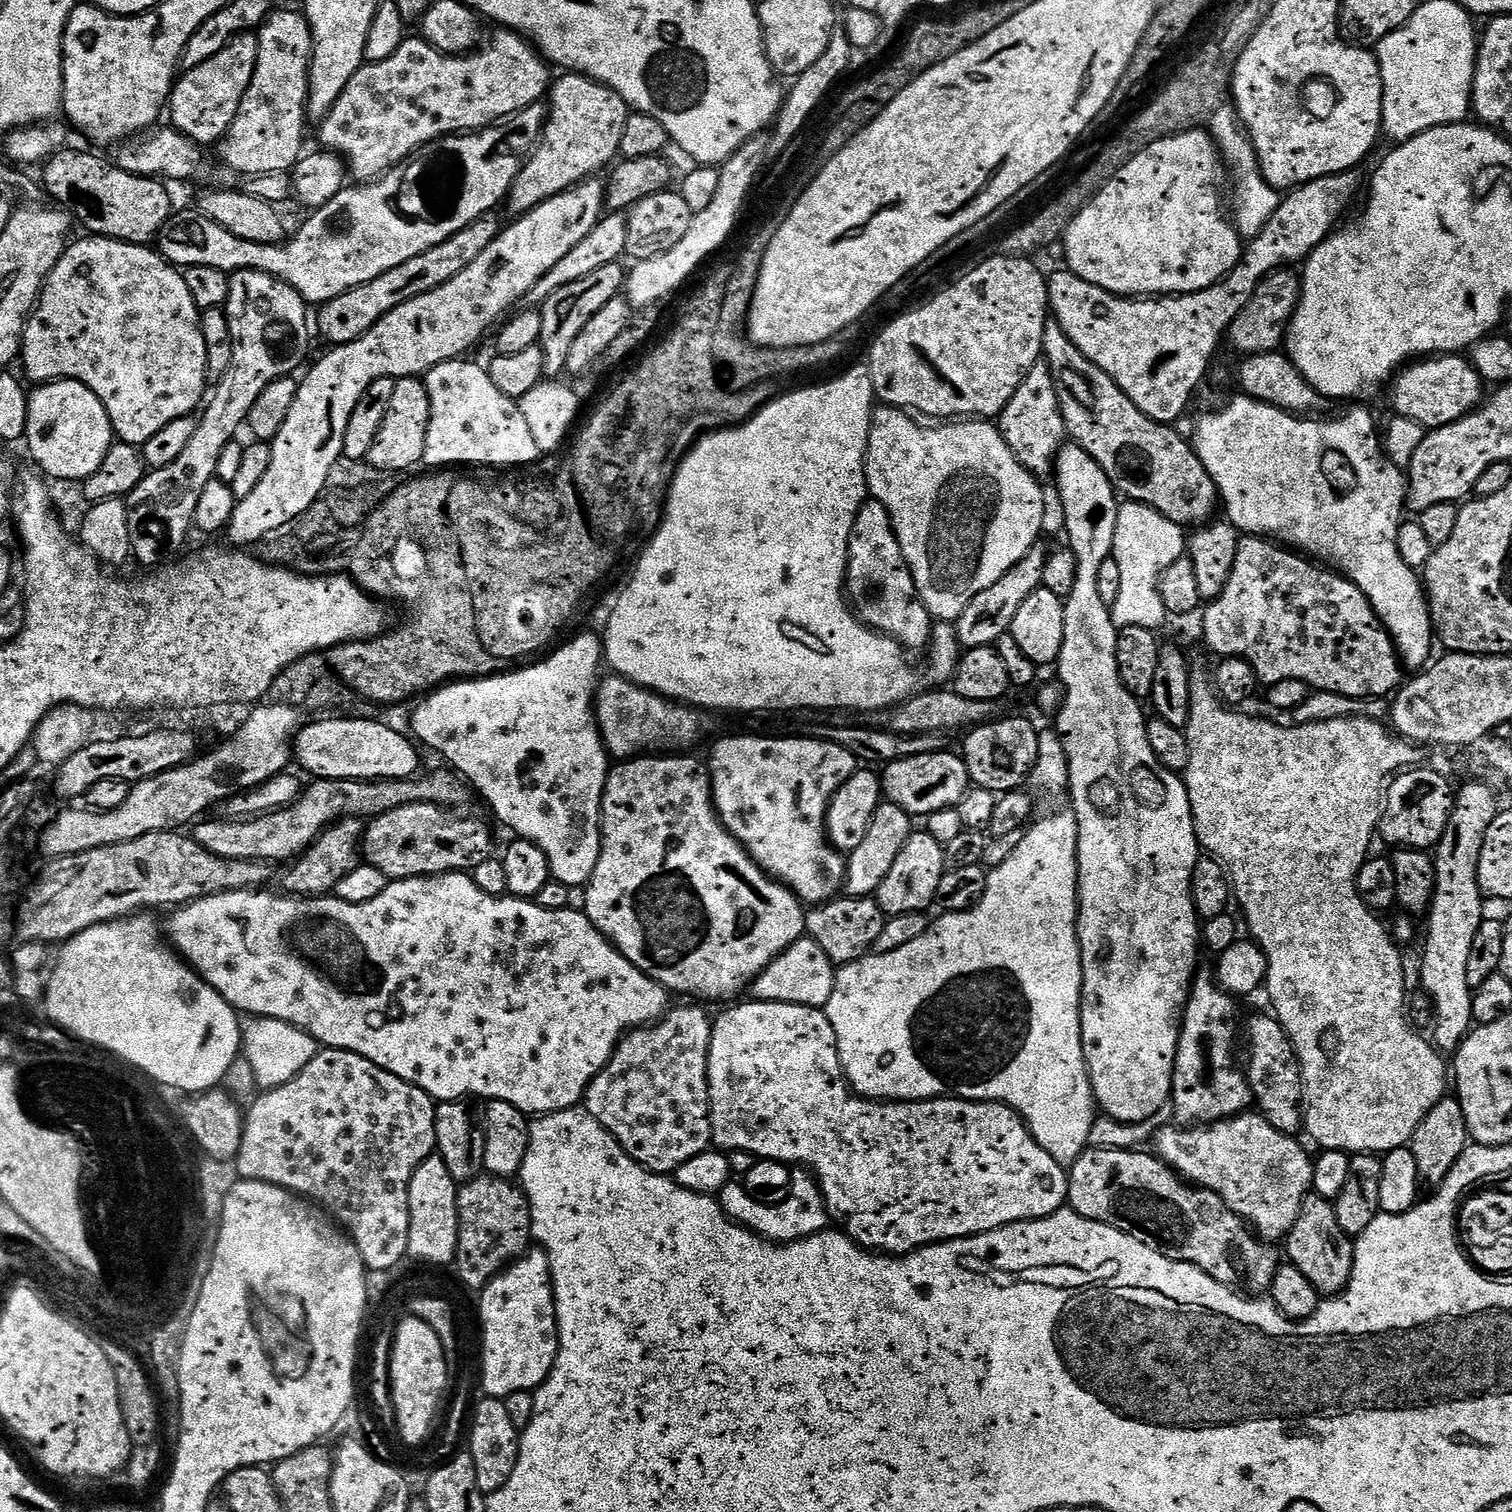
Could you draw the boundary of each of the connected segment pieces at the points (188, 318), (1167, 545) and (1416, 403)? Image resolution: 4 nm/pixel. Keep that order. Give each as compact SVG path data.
M85 235L85 240L73 239L64 249L62 258L54 266L54 270L44 282L44 291L36 305L36 311L28 318L28 325L24 328L24 343L22 345L22 364L24 360L23 375L36 380L37 385L47 384L54 380L77 380L86 385L106 406L108 417L112 423L113 433L123 443L142 446L162 426L170 426L183 416L193 415L201 407L205 399L204 384L209 383L208 367L206 366L206 342L202 338L200 329L201 309L197 308L194 298L190 294L190 286L186 286L184 274L175 264L169 264L155 247L142 244L127 244L121 240L111 240L105 236Z
M1126 500L1120 504L1112 558L1118 562L1118 570L1121 571L1121 589L1118 590L1117 601L1110 606L1111 620L1118 630L1142 626L1143 629L1157 631L1167 622L1165 603L1160 594L1160 575L1171 563L1183 559L1186 547L1186 534L1181 525L1170 522L1153 508L1136 501Z
M1445 354L1421 358L1397 371L1391 381L1392 412L1410 422L1418 422L1426 430L1450 426L1463 416L1475 412L1486 396L1480 375L1463 355Z

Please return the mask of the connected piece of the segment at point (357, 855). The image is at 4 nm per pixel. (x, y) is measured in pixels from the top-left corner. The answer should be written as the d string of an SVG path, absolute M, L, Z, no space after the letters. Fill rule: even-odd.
M349 818L325 828L315 844L291 865L284 876L285 893L293 896L327 896L335 893L338 882L362 864L362 841L366 824L363 819Z

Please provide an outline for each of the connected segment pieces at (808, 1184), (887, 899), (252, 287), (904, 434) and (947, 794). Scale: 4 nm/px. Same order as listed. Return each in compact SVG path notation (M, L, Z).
M800 1166L793 1171L792 1189L781 1204L759 1204L746 1194L743 1183L729 1182L721 1190L718 1197L724 1213L730 1220L749 1228L758 1236L777 1244L789 1244L807 1236L813 1236L825 1231L829 1227L830 1217L824 1207L824 1195L820 1189L820 1181L807 1167Z
M927 830L913 831L906 846L902 846L898 853L890 874L886 874L886 882L878 886L874 898L884 911L885 917L928 912L936 903L938 882L942 882L945 871L944 845L935 840Z
M247 268L241 272L231 273L230 276L230 294L228 295L228 303L226 305L228 320L230 322L230 336L232 345L234 346L234 358L230 358L230 370L226 370L224 377L215 385L216 393L209 395L206 400L206 407L203 409L204 417L199 417L196 429L194 430L194 438L190 438L190 442L186 446L186 450L182 450L179 458L174 458L174 462L170 462L170 466L165 468L157 468L149 471L145 475L144 481L131 492L126 498L128 505L128 517L130 518L130 538L132 539L132 556L140 564L152 564L148 566L163 566L173 558L179 557L185 551L184 543L188 540L188 531L193 531L194 521L196 519L196 511L198 510L198 498L202 498L202 490L206 490L206 482L216 479L216 471L218 470L218 458L222 458L222 450L226 450L226 446L233 443L237 439L236 436L248 423L248 415L254 406L254 402L258 402L258 398L262 395L262 390L266 390L266 386L270 386L270 382L282 379L283 376L292 376L301 371L300 363L308 356L308 324L310 328L310 316L308 320L309 305L304 303L304 299L298 294L298 290L294 290L286 282L276 279L275 276L259 272L253 268Z
M880 406L872 413L872 425L870 426L870 438L868 439L868 455L864 462L864 473L868 479L868 490L871 499L882 502L890 514L890 522L894 526L894 534L898 538L898 546L902 546L902 554L910 566L910 574L914 578L916 592L920 601L926 606L931 616L940 622L954 622L970 606L972 599L982 590L994 586L1006 570L1010 570L1021 560L1022 557L1037 547L1040 531L1044 528L1044 492L1040 489L1041 481L1014 458L1010 446L1002 438L999 427L995 423L985 422L980 418L968 418L963 422L952 422L947 426L936 426L940 428L919 428L913 417L907 411L893 408L891 406Z
M949 750L918 754L914 758L902 758L882 768L884 800L894 806L902 806L913 818L927 818L938 810L955 808L969 790L968 771L963 755L956 756Z

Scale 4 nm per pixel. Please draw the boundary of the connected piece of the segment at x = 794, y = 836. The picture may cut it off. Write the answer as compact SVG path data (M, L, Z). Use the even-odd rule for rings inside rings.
M730 736L720 741L712 748L712 760L707 761L708 775L712 778L712 800L716 803L716 812L720 820L726 826L726 830L747 852L752 855L754 862L769 876L784 884L808 906L819 906L837 899L841 895L844 886L844 869L846 860L837 852L826 839L826 821L828 819L828 803L834 798L834 794L840 787L858 770L858 762L850 750L842 750L842 746L834 746L825 740L814 740L800 736L784 736L781 740L775 740L772 736Z

